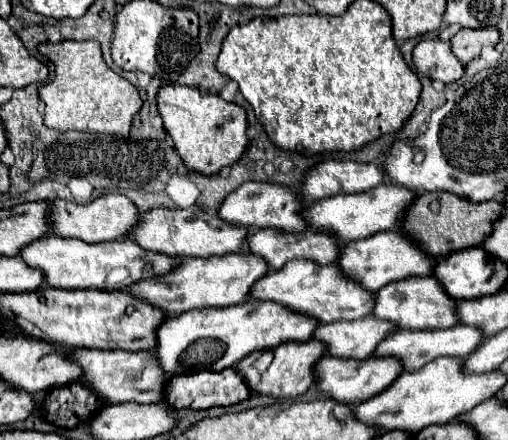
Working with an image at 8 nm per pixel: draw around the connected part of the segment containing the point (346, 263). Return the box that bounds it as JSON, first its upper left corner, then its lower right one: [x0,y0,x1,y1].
[336,231,434,293]

